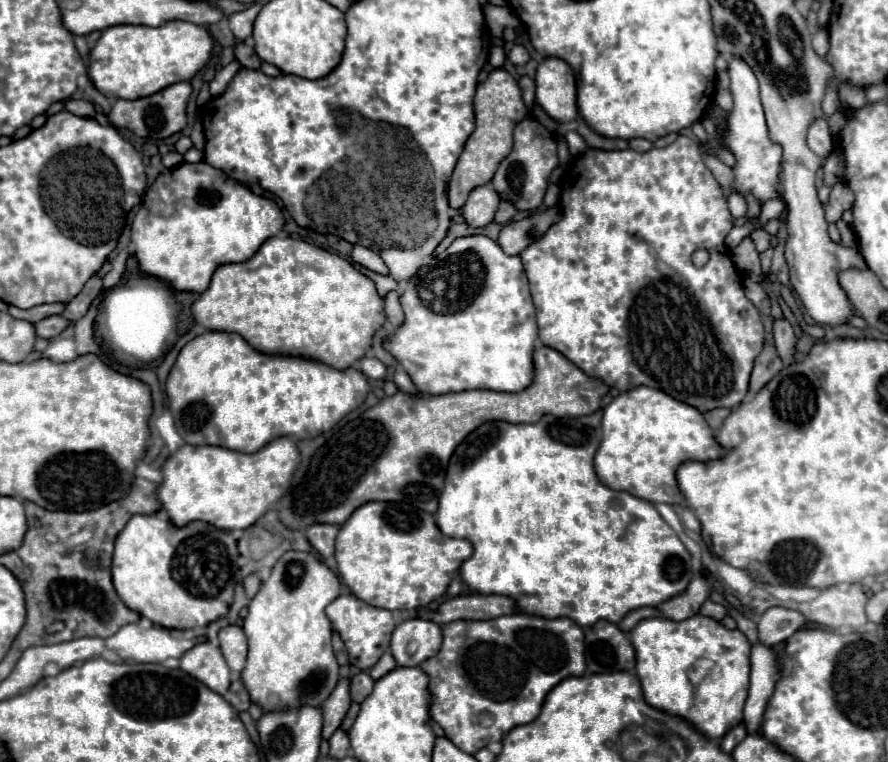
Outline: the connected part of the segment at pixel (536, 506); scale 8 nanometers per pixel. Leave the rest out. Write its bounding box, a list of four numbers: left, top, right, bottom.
[436,416,692,626]

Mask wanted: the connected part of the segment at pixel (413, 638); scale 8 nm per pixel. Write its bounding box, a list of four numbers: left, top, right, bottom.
[390,618,442,666]

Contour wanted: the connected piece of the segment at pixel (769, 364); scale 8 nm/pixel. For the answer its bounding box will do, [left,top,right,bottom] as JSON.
[750,342,784,394]

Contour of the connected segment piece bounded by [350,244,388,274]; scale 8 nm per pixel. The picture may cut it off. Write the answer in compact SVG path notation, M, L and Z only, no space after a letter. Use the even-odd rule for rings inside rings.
M356 244L354 250L352 250L352 254L350 254L350 258L352 258L356 264L360 264L360 266L372 270L372 272L388 274L388 268L386 268L384 260L382 260L374 250L370 250L370 248L366 248L366 246Z

